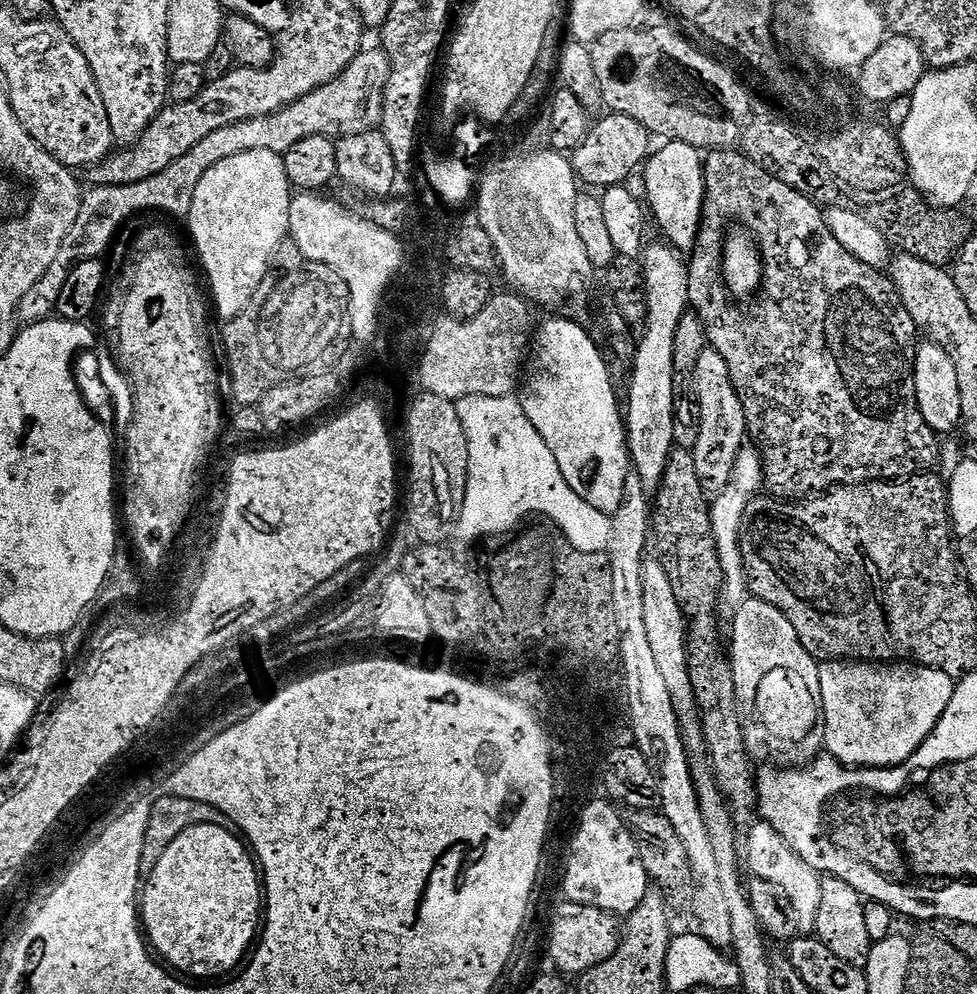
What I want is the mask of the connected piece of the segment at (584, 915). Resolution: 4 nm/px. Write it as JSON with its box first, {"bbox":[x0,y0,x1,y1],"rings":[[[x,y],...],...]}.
{"bbox":[548,900,621,976],"rings":[[[564,900],[555,908],[550,920],[548,950],[561,973],[580,976],[613,956],[620,944],[621,935],[621,921],[612,913]]]}

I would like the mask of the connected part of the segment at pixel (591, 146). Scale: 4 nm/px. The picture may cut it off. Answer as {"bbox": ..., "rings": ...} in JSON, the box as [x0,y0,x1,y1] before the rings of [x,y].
{"bbox":[570,112,654,190],"rings":[[[612,112],[605,120],[600,120],[597,124],[595,121],[589,127],[584,141],[577,148],[571,149],[570,159],[572,168],[576,171],[576,179],[592,190],[623,185],[635,172],[637,175],[638,169],[647,161],[652,143],[654,144],[653,137],[646,126],[642,126],[642,122],[634,122],[634,118],[621,112]]]}

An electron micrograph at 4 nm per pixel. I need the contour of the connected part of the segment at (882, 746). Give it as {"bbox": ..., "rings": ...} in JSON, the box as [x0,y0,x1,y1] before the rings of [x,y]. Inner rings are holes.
{"bbox":[820,660,956,768],"rings":[[[825,660],[820,664],[820,710],[827,755],[858,768],[892,768],[904,764],[922,746],[950,706],[956,689],[953,677],[937,668],[911,662]]]}

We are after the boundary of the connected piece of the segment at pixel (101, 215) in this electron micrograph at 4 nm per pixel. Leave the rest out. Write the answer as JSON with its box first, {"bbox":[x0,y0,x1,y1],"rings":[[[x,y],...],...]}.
{"bbox":[18,128,232,325],"rings":[[[224,128],[214,130],[214,134],[210,134],[210,138],[202,138],[202,142],[198,142],[198,146],[194,146],[194,150],[190,150],[190,154],[182,154],[182,158],[178,158],[178,162],[174,162],[174,166],[162,170],[162,174],[154,174],[154,178],[146,178],[142,182],[124,186],[97,184],[89,187],[89,192],[87,189],[80,201],[78,218],[74,222],[74,226],[70,226],[70,234],[66,234],[66,242],[62,242],[62,250],[58,250],[58,258],[54,258],[54,266],[50,266],[50,270],[46,270],[46,274],[42,274],[42,278],[38,282],[34,282],[34,286],[30,286],[30,290],[26,290],[18,309],[19,319],[25,325],[37,324],[39,320],[49,319],[58,306],[58,294],[62,294],[62,282],[66,282],[66,274],[70,274],[70,270],[78,260],[94,260],[103,257],[105,255],[103,252],[111,246],[116,231],[131,216],[136,216],[139,212],[169,212],[172,216],[187,217],[190,206],[194,202],[194,190],[198,190],[198,182],[202,182],[202,174],[206,174],[206,170],[210,170],[210,166],[218,166],[218,162],[222,162],[222,158],[231,157],[230,146],[232,144],[226,140],[230,140],[230,132]]]}

